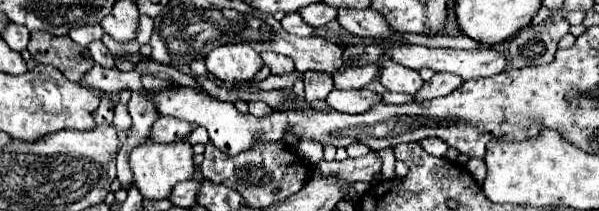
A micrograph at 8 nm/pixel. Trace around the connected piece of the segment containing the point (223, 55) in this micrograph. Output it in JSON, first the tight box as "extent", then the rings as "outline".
{"extent":[206,43,262,83],"outline":[[[246,43],[240,45],[220,45],[206,55],[206,69],[210,75],[222,83],[250,81],[260,69],[262,59]]]}

